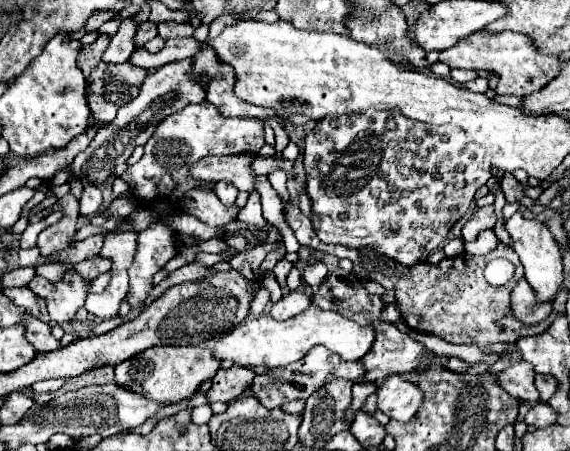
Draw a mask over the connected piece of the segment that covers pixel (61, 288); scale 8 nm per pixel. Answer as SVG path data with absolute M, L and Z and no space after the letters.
M68 271L64 279L58 283L50 283L48 279L36 275L28 287L46 301L50 319L64 323L64 321L72 321L76 311L84 305L88 281L84 281L78 273Z

